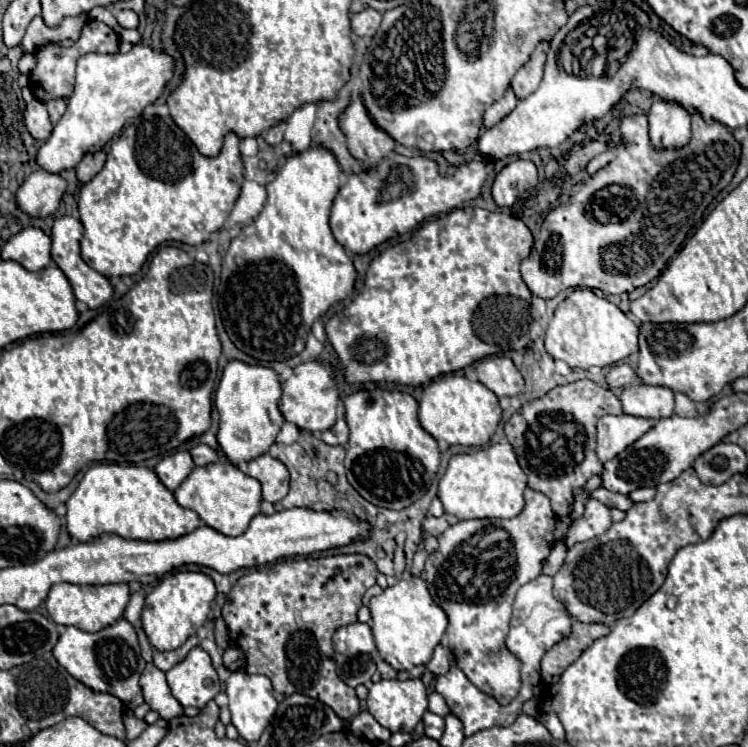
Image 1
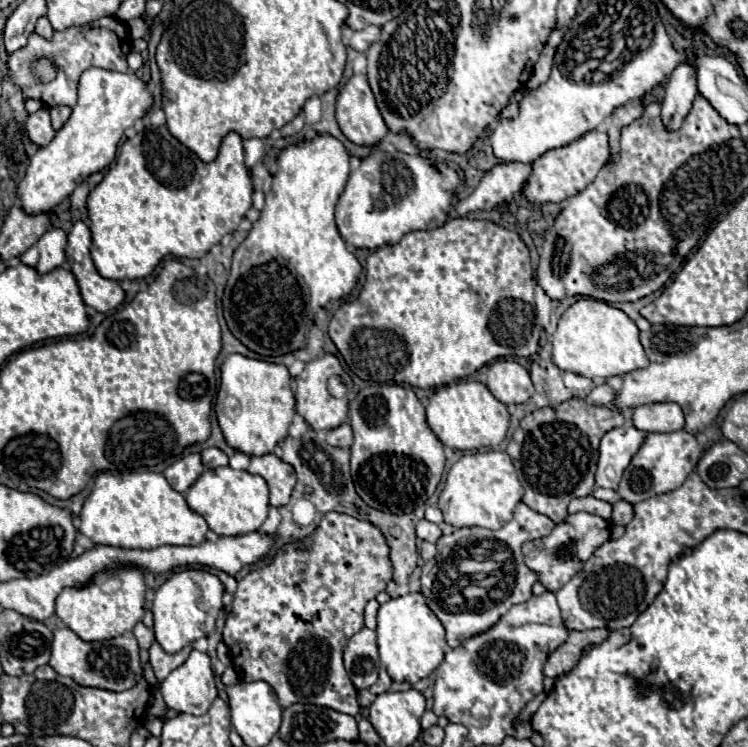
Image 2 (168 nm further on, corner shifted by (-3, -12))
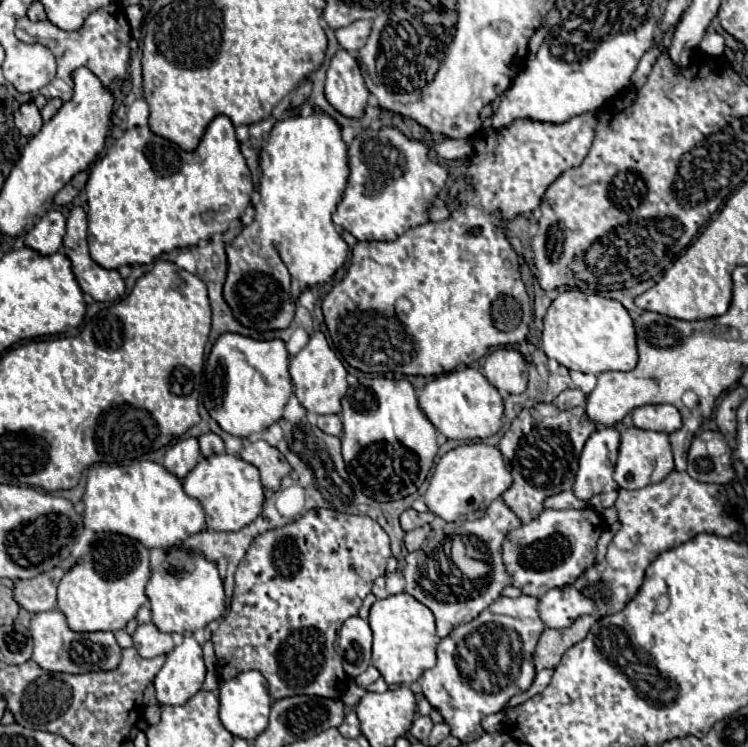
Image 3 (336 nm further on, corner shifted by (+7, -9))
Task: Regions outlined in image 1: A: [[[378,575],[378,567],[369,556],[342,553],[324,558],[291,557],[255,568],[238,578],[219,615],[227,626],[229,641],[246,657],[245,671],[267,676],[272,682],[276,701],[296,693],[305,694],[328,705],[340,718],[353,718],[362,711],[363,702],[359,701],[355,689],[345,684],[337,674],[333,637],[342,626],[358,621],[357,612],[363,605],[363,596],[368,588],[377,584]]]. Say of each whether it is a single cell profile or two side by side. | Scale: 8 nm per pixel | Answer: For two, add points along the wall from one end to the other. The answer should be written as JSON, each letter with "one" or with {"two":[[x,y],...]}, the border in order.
{"A":"one"}

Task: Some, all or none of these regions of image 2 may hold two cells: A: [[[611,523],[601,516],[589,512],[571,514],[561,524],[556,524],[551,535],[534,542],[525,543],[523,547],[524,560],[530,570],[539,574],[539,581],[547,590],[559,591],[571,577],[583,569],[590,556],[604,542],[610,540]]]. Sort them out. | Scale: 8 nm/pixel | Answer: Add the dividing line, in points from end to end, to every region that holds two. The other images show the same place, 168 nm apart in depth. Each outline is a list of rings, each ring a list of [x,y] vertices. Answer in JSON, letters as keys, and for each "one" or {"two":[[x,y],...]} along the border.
{"A":"one"}

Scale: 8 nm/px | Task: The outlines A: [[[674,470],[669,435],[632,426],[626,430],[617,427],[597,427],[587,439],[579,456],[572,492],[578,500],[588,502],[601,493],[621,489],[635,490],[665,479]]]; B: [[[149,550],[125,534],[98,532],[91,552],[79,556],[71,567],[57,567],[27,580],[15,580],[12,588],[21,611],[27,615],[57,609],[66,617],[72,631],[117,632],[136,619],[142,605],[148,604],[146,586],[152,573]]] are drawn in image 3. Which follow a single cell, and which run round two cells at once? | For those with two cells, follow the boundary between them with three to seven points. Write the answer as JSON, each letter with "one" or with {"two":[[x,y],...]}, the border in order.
{"A":{"two":[[621,430],[618,453],[613,469],[614,481],[619,488]]},"B":{"two":[[65,568],[57,585],[56,607]]}}

